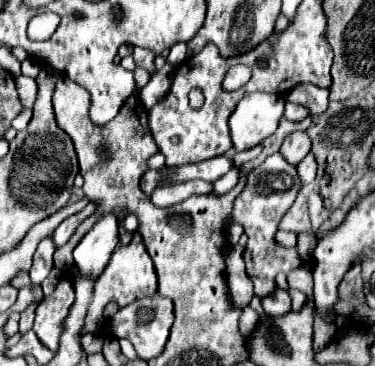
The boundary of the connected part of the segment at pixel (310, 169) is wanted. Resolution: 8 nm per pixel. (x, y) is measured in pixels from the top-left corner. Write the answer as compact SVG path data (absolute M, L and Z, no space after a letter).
M308 154L308 156L296 166L296 170L298 170L298 178L300 178L302 186L310 184L310 182L316 178L316 160L314 160L314 156Z

